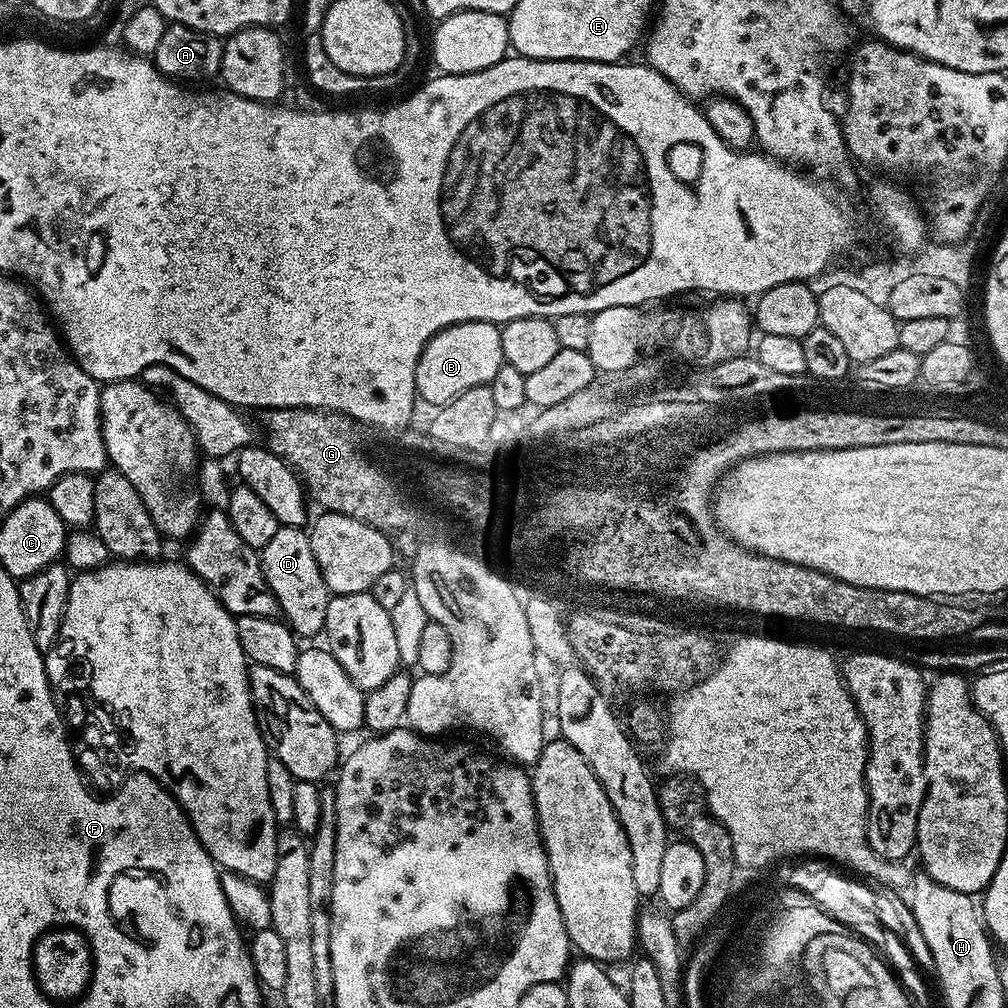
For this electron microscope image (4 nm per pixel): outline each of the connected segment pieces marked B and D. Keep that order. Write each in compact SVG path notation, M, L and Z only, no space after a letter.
M486 322L451 324L430 338L416 367L416 394L431 406L449 404L458 394L479 384L491 385L494 374L505 363L500 328Z
M281 526L274 534L274 538L270 538L270 542L266 542L266 546L259 549L259 553L262 574L266 578L269 590L272 591L278 602L283 619L288 627L300 638L304 638L304 636L319 637L324 630L326 606L330 599L330 593L326 582L322 578L322 570L318 570L318 561L314 559L314 550L310 550L310 538L307 531L304 528L285 528Z

